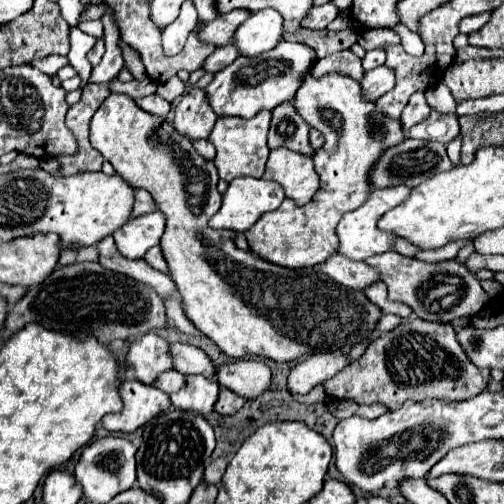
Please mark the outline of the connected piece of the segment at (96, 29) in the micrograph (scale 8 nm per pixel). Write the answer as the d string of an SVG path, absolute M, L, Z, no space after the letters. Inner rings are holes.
M84 21L84 23L78 25L78 29L92 35L92 37L96 37L96 39L100 39L104 27L102 27L102 21Z

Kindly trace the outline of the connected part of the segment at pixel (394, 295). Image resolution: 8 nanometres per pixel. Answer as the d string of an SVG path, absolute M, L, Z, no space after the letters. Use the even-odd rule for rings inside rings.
M386 251L366 259L366 263L380 273L380 279L388 287L388 299L410 305L412 311L424 321L450 323L456 317L474 315L482 311L482 307L490 299L490 295L482 289L476 275L464 269L464 265L458 263L456 259L428 263L416 257L400 255L396 251Z

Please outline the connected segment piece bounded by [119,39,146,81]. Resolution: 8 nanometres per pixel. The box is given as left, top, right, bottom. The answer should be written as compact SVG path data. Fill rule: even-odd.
M121 39L119 45L124 57L124 67L130 69L130 73L134 75L134 79L138 79L138 81L146 79L146 71L144 71L144 65L142 65L138 53L126 45Z

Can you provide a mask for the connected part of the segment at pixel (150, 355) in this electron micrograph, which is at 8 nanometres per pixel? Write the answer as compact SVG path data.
M148 333L132 343L126 361L134 367L136 377L146 385L154 383L160 373L174 369L170 343L156 333Z

